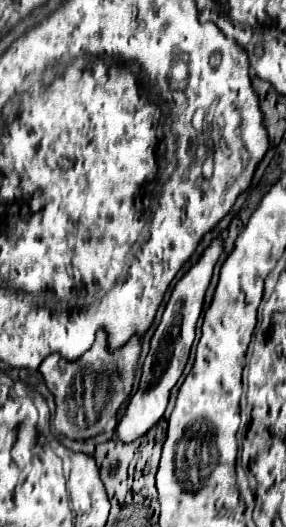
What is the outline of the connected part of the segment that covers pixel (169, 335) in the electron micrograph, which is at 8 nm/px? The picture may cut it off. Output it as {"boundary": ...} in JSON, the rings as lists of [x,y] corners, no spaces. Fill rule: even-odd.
{"boundary":[[[216,237],[210,243],[210,247],[206,247],[206,251],[198,259],[198,263],[192,265],[176,281],[176,285],[172,289],[172,295],[170,295],[170,299],[166,303],[164,315],[162,315],[162,323],[158,325],[156,333],[150,339],[150,351],[148,351],[148,357],[144,361],[144,367],[142,367],[140,387],[130,397],[130,405],[128,405],[122,421],[116,427],[116,431],[118,431],[118,435],[120,435],[120,439],[124,443],[130,443],[136,437],[144,435],[164,415],[164,409],[166,409],[168,397],[170,397],[170,389],[178,383],[178,379],[180,379],[180,375],[182,375],[182,371],[186,367],[186,361],[188,361],[188,355],[190,355],[190,347],[194,343],[196,323],[198,323],[200,313],[202,313],[204,295],[206,295],[206,289],[208,289],[212,273],[214,273],[214,265],[218,263],[220,255],[222,255],[222,237]]]}

